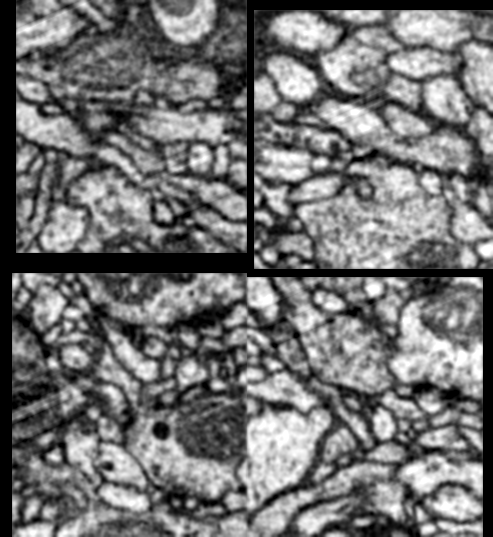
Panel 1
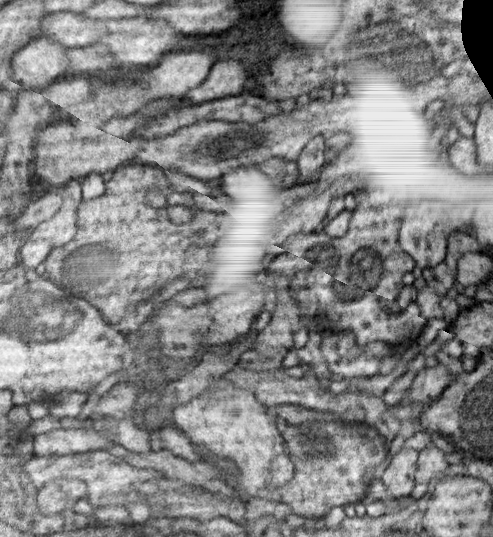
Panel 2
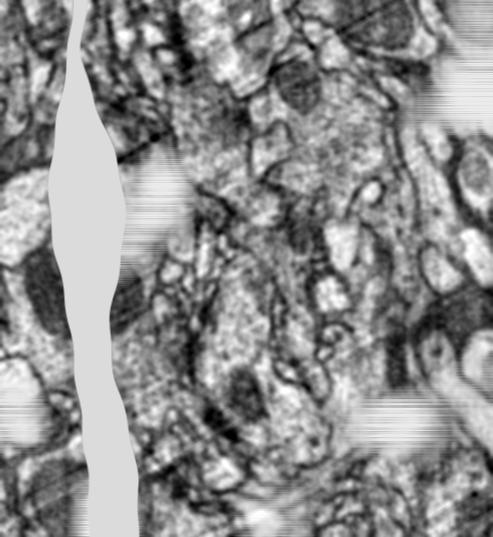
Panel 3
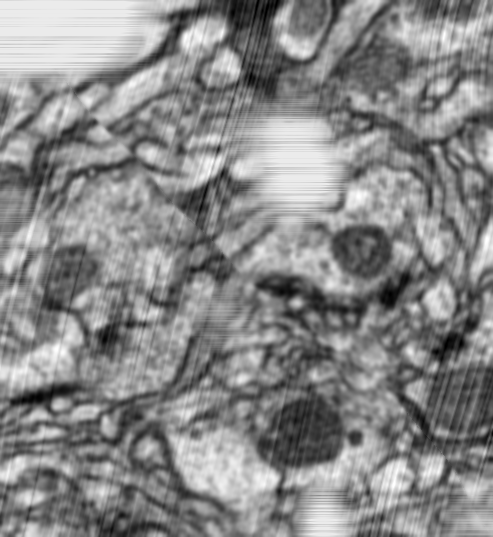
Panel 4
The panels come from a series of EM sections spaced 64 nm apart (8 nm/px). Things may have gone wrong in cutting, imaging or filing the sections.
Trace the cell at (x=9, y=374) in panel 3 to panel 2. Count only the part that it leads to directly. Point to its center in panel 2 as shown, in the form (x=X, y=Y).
(x=399, y=478)

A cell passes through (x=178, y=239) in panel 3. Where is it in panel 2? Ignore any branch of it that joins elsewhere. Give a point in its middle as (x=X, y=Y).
(x=286, y=318)

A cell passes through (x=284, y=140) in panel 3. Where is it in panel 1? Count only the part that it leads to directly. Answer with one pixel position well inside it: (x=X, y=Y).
(x=328, y=302)

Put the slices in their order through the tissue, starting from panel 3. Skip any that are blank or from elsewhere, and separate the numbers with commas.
3, 4, 1, 2

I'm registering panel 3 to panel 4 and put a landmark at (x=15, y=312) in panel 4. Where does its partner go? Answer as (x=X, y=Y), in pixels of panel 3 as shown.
(x=271, y=32)

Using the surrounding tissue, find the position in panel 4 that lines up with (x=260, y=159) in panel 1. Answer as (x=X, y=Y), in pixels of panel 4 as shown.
(x=226, y=128)

